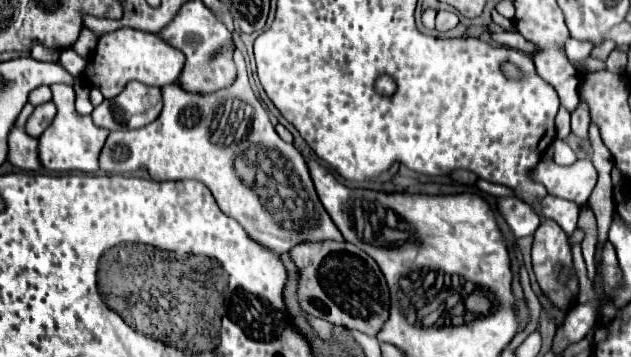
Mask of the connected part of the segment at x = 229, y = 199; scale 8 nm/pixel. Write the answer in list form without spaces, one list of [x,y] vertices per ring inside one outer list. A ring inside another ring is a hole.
[[[235,50],[235,64],[237,64],[237,78],[235,78],[235,82],[233,82],[233,84],[231,84],[231,86],[227,86],[227,88],[221,88],[221,90],[217,90],[217,92],[211,92],[211,94],[199,94],[199,92],[185,92],[185,90],[183,90],[183,88],[181,88],[181,86],[179,86],[179,84],[169,84],[169,86],[163,86],[163,88],[161,88],[161,90],[163,90],[163,104],[165,104],[165,106],[163,106],[163,112],[161,112],[161,114],[159,114],[159,118],[157,118],[157,120],[155,120],[155,122],[151,122],[151,124],[147,124],[147,126],[143,126],[143,128],[137,128],[137,130],[121,130],[121,132],[111,132],[111,134],[109,134],[109,138],[107,138],[107,142],[105,142],[105,148],[103,148],[103,152],[101,152],[101,156],[99,156],[99,164],[101,164],[101,170],[103,170],[103,172],[109,172],[109,174],[125,174],[125,172],[135,172],[135,170],[141,170],[141,168],[145,168],[145,170],[147,170],[147,172],[149,172],[149,176],[151,176],[151,178],[153,178],[153,180],[157,180],[157,182],[165,182],[165,180],[185,180],[185,178],[193,178],[193,180],[199,180],[199,182],[203,182],[203,184],[205,184],[205,186],[207,186],[207,188],[209,188],[209,190],[211,190],[211,192],[213,192],[213,196],[215,196],[215,200],[217,200],[217,204],[219,204],[219,208],[221,208],[221,210],[223,210],[223,212],[225,212],[225,214],[227,214],[227,216],[231,216],[231,218],[235,218],[235,220],[237,220],[237,222],[239,222],[239,224],[241,224],[241,226],[243,226],[243,228],[245,228],[245,230],[247,230],[247,234],[249,234],[249,236],[251,236],[251,238],[253,238],[253,240],[259,240],[259,244],[263,244],[263,246],[267,246],[267,248],[271,248],[271,250],[275,250],[275,252],[279,252],[279,254],[283,254],[283,252],[289,252],[289,250],[291,250],[291,248],[293,248],[293,246],[295,246],[295,244],[299,244],[299,242],[303,242],[303,240],[337,240],[337,242],[341,242],[341,240],[343,240],[343,236],[341,236],[341,232],[339,232],[339,230],[337,230],[337,226],[335,226],[335,224],[333,224],[333,220],[332,220],[332,219],[331,219],[331,216],[329,216],[329,214],[328,214],[328,213],[327,213],[327,210],[325,210],[325,208],[323,208],[323,204],[321,204],[321,202],[319,202],[319,198],[317,198],[317,196],[315,196],[315,186],[313,186],[313,180],[311,180],[311,174],[309,174],[309,168],[307,168],[307,162],[305,162],[305,160],[303,160],[303,156],[301,156],[301,154],[297,154],[297,150],[295,150],[295,148],[293,148],[293,146],[291,146],[291,144],[285,144],[285,142],[283,142],[283,140],[281,140],[281,138],[279,138],[279,136],[277,136],[277,134],[275,134],[275,132],[273,132],[273,130],[271,130],[271,126],[269,126],[269,128],[267,128],[267,118],[265,118],[265,116],[267,116],[267,112],[265,112],[265,114],[259,114],[259,110],[263,110],[263,108],[261,108],[261,104],[259,104],[259,102],[257,102],[257,98],[255,98],[255,94],[253,94],[253,90],[251,90],[251,86],[249,86],[249,80],[247,80],[247,70],[245,70],[245,60],[243,60],[243,56],[241,56],[241,52],[239,52],[239,50]],[[227,102],[251,102],[251,108],[259,108],[259,110],[257,110],[257,112],[255,112],[255,110],[253,110],[253,114],[251,114],[251,118],[249,118],[249,116],[247,116],[247,120],[249,120],[249,124],[247,124],[247,128],[241,128],[241,132],[235,132],[235,126],[233,126],[233,122],[231,122],[231,120],[229,120],[229,118],[231,118],[231,114],[227,114],[227,112],[225,112],[225,110],[227,110]]]

